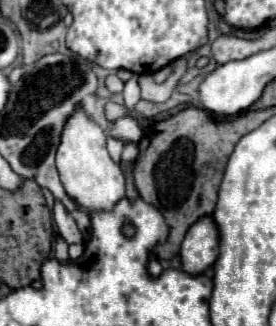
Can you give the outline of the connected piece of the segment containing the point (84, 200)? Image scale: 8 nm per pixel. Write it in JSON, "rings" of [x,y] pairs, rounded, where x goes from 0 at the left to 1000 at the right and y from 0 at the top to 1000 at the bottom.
{"rings":[[[279,325],[228,380],[199,503],[236,589],[315,650],[402,644],[453,601],[453,546],[431,503],[417,503],[388,466],[388,411],[308,350],[301,325]]]}

